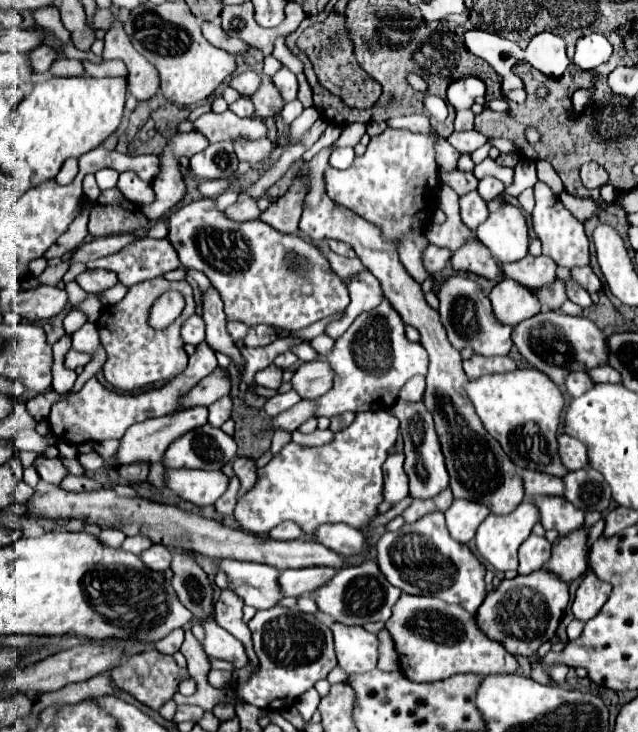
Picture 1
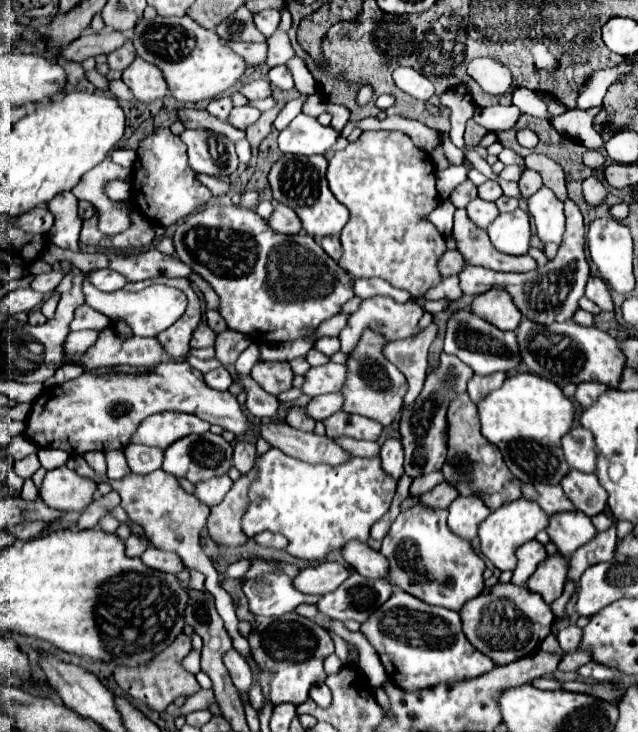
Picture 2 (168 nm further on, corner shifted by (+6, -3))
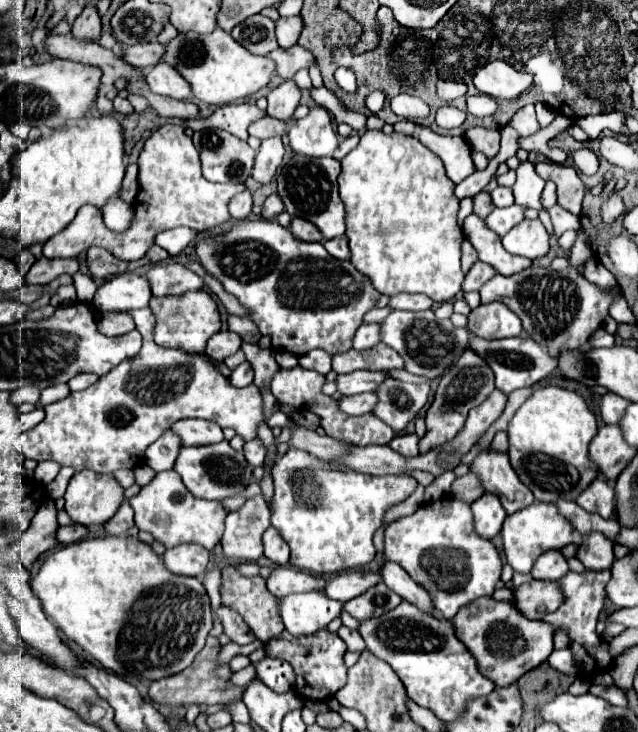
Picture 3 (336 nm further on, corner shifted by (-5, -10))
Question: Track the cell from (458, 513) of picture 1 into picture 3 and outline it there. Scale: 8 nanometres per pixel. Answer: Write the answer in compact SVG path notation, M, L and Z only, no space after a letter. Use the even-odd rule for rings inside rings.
M484 493L480 499L472 503L472 513L474 513L474 531L484 537L484 539L494 539L502 523L506 519L506 511L500 505L500 499L492 493Z

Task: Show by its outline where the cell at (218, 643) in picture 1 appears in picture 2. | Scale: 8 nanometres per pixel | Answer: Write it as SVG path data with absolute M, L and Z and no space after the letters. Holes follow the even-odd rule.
M229 650L223 658L229 674L231 674L231 680L235 684L235 688L239 690L239 694L243 696L249 696L247 692L251 690L251 684L253 684L253 672L249 668L249 664L243 660L243 656L235 650Z

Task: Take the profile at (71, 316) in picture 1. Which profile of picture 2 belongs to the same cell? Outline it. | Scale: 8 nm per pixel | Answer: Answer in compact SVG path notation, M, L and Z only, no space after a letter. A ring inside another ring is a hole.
M81 304L75 310L75 318L71 322L71 330L85 330L85 328L95 328L95 330L103 330L107 328L111 322L107 316L103 316L101 312L93 310L87 304Z

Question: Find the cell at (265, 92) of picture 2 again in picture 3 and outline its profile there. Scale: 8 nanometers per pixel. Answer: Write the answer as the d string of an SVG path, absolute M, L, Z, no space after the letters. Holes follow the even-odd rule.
M284 81L276 89L272 89L266 99L268 99L266 113L276 119L286 119L286 117L294 115L294 109L298 107L300 89L292 81Z

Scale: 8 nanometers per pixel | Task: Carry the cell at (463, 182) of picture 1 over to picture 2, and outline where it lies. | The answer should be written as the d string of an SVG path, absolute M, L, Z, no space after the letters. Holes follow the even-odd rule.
M465 180L463 184L459 184L453 194L449 196L449 200L455 204L455 208L465 208L469 204L469 200L477 198L477 186L471 180Z

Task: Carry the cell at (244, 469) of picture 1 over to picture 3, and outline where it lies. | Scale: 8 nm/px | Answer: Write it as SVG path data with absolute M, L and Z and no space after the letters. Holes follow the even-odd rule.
M258 439L246 441L244 443L244 457L252 467L260 467L264 463L264 457L266 457L266 447Z

